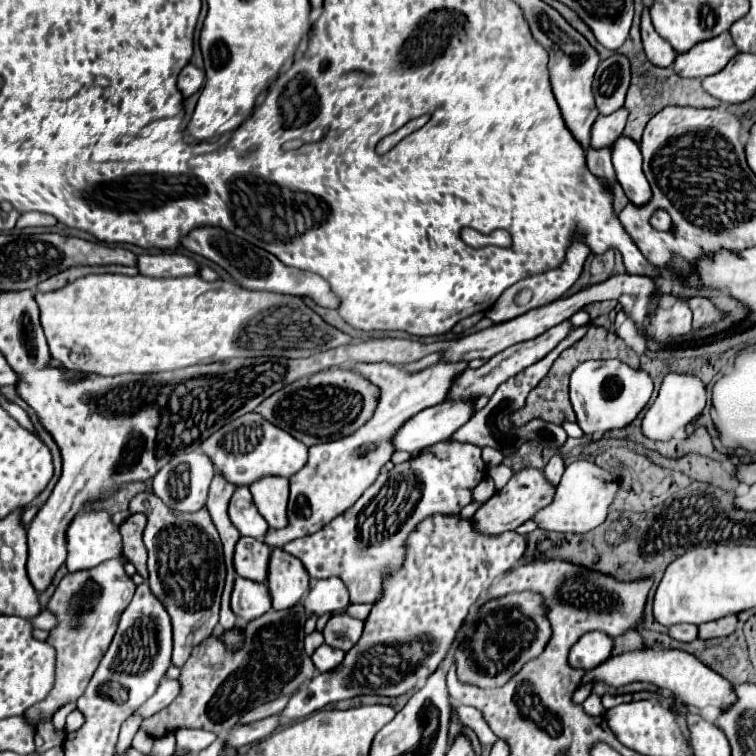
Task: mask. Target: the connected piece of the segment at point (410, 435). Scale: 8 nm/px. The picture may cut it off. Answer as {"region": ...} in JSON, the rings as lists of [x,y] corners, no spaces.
{"region":[[[443,401],[441,405],[423,409],[407,423],[403,423],[391,437],[391,445],[395,451],[419,453],[429,445],[447,441],[447,437],[451,437],[455,429],[467,423],[471,415],[473,401]]]}

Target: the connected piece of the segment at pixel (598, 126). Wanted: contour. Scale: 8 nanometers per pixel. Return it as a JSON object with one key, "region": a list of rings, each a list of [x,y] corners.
{"region":[[[625,107],[613,111],[611,115],[599,115],[591,127],[591,145],[609,145],[611,147],[611,141],[615,141],[615,137],[619,137],[619,133],[623,133],[625,121],[627,121]]]}

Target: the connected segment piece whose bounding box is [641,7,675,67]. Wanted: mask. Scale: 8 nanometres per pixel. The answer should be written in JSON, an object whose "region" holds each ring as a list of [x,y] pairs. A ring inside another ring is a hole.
{"region":[[[645,7],[641,13],[641,41],[643,41],[645,55],[653,65],[667,67],[675,59],[675,49],[671,49],[671,45],[667,45],[667,41],[659,37],[659,33],[655,33],[649,19],[649,9]]]}

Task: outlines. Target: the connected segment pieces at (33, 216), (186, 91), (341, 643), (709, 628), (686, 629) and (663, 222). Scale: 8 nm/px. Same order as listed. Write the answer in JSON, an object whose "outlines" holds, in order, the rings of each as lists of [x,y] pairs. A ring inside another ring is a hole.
{"outlines":[[[[23,213],[17,227],[39,227],[39,225],[55,225],[57,219],[53,219],[47,213]]],[[[193,63],[185,65],[183,71],[179,73],[179,81],[177,81],[183,97],[193,95],[193,93],[203,85],[203,79],[205,79],[205,75],[203,75],[201,69],[197,69]]],[[[347,613],[333,615],[323,629],[325,645],[333,649],[341,649],[345,653],[361,639],[361,635],[363,635],[363,621],[353,619]]],[[[735,615],[729,617],[721,617],[717,621],[707,621],[699,625],[699,639],[713,639],[713,637],[725,637],[729,633],[733,633],[735,629]]],[[[673,625],[669,627],[669,637],[677,641],[693,641],[697,633],[697,625]]],[[[657,209],[657,211],[653,213],[653,227],[659,229],[659,231],[669,231],[669,229],[673,229],[671,215],[669,215],[665,209]]]]}

